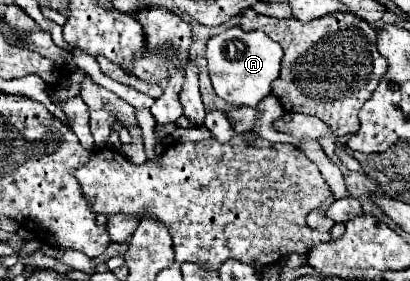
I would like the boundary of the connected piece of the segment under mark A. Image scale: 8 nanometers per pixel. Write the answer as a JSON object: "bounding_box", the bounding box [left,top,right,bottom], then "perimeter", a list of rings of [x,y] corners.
{"bounding_box":[206,25,282,105],"perimeter":[[[234,25],[208,41],[206,61],[208,73],[212,79],[212,87],[218,97],[232,105],[258,105],[264,97],[272,95],[272,83],[280,75],[282,47],[274,39],[270,39],[264,31],[244,31]]]}

